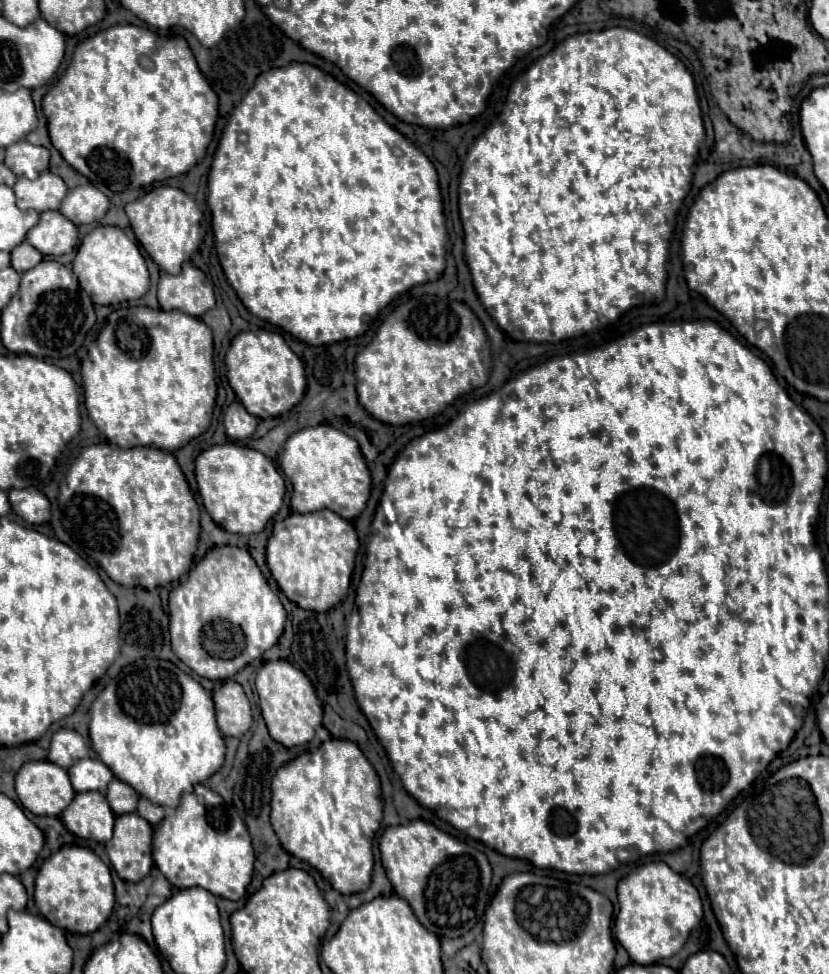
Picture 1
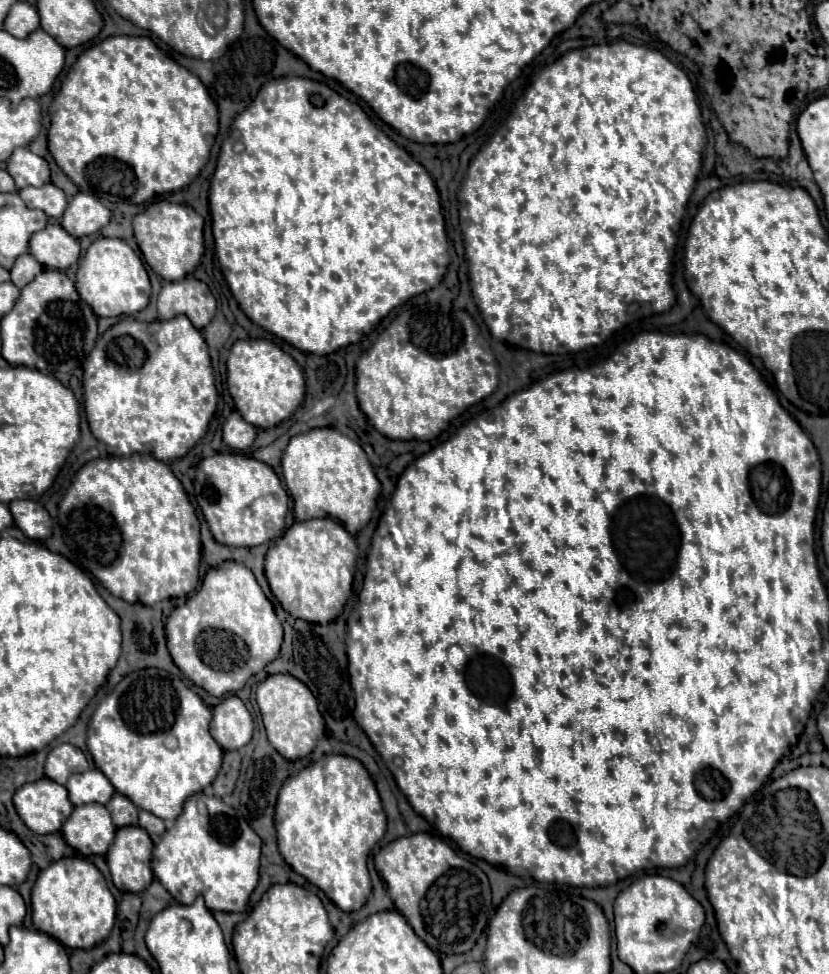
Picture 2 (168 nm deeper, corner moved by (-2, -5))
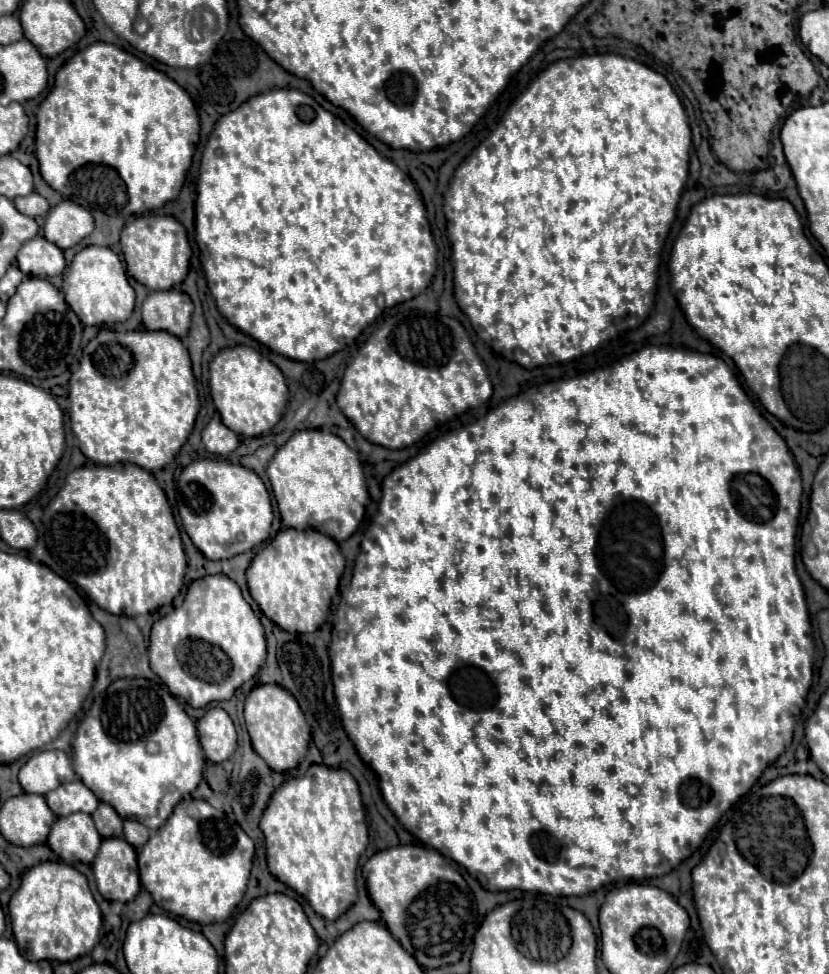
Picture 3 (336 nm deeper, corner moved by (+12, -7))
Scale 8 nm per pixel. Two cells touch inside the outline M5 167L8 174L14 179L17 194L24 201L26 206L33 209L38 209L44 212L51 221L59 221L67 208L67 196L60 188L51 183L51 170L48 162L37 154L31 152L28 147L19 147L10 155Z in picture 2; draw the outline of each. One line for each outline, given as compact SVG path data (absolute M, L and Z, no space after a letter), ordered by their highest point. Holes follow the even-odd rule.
M28 147L15 149L5 167L14 179L18 191L26 186L40 187L51 183L51 170L48 162L31 152Z
M54 183L43 186L26 186L17 191L26 206L44 212L51 221L59 221L67 208L67 196Z

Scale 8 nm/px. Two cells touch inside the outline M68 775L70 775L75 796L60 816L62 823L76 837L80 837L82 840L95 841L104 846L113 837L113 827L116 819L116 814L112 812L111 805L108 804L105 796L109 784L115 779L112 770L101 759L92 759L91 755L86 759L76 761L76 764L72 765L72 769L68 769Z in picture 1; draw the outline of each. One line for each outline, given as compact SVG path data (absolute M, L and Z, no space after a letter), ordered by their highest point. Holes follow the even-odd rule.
M92 755L76 761L72 769L68 769L68 775L74 792L97 791L105 794L109 784L115 779L110 767L101 759L92 759Z
M97 791L75 792L72 802L64 809L60 817L66 829L76 837L82 838L82 840L95 841L104 846L113 837L116 814L112 812L111 805L108 804L105 794Z

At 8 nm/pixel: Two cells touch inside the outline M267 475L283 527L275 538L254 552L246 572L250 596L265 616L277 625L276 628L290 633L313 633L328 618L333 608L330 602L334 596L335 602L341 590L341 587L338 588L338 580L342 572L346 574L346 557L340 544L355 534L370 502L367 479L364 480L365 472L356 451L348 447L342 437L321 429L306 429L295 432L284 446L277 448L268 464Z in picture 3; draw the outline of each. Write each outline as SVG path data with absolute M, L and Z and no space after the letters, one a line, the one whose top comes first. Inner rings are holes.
M321 429L295 432L284 446L277 448L268 464L267 475L272 485L273 497L278 503L281 525L285 528L296 528L296 530L312 528L341 544L355 534L365 517L365 510L370 502L367 479L364 480L365 472L363 466L360 466L356 451L348 447L339 435L326 433Z
M282 527L275 538L254 552L246 572L250 596L276 628L290 633L313 633L328 618L332 598L335 596L335 602L339 596L338 580L342 572L346 574L345 561L340 544L323 532Z

